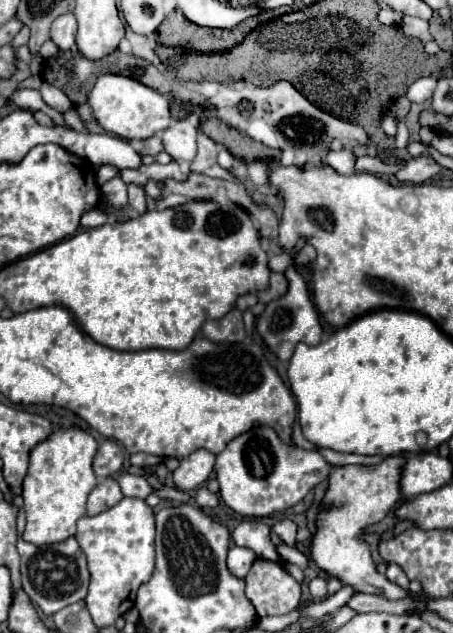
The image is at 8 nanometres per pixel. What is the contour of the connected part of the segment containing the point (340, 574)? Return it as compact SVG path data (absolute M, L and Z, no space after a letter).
M403 455L385 457L379 465L341 465L329 475L325 505L331 509L319 515L319 531L313 535L311 559L341 583L351 585L357 593L383 595L385 599L407 599L409 591L391 583L375 569L369 545L361 541L367 525L381 521L401 499L401 477L407 459Z

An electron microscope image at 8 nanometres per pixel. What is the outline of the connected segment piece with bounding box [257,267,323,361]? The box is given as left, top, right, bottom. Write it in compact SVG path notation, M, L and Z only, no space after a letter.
M289 267L285 271L285 275L289 279L289 291L287 291L287 295L281 297L281 299L277 299L277 301L271 301L267 305L267 309L261 313L261 317L257 319L257 331L259 331L259 335L263 337L263 341L267 343L267 347L281 361L291 359L291 351L295 351L295 343L311 343L311 345L315 345L315 343L321 341L321 335L323 335L317 309L313 307L313 303L309 299L309 291L307 291L307 285L305 285L303 277L293 267Z

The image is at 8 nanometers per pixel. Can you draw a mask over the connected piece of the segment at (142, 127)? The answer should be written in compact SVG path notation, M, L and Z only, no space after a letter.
M113 73L101 75L89 93L89 103L93 107L93 115L97 123L105 131L129 141L153 137L157 131L167 129L171 123L169 99L157 93L155 89L125 75L113 75Z

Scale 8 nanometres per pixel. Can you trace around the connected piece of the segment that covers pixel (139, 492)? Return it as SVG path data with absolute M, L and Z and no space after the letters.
M121 473L117 477L119 481L119 487L123 491L125 497L139 497L139 499L145 499L153 489L147 481L147 477L143 475L131 475L131 473Z

